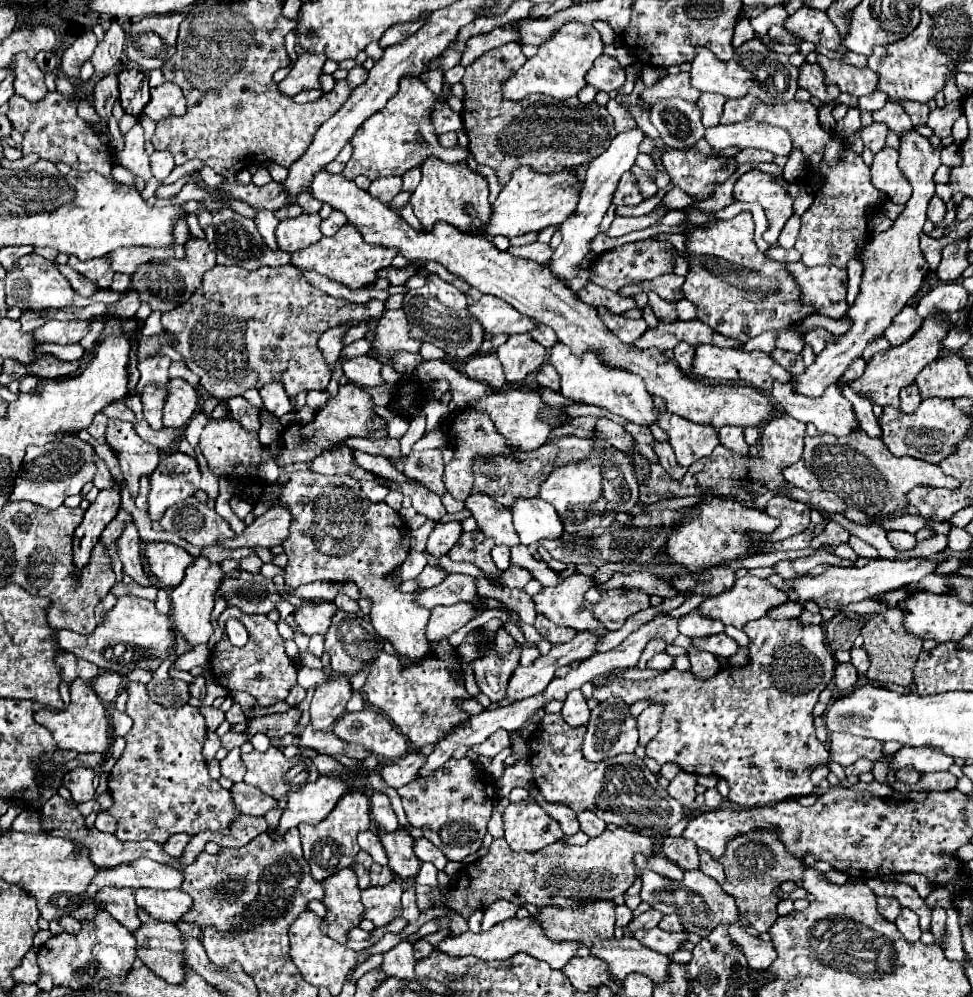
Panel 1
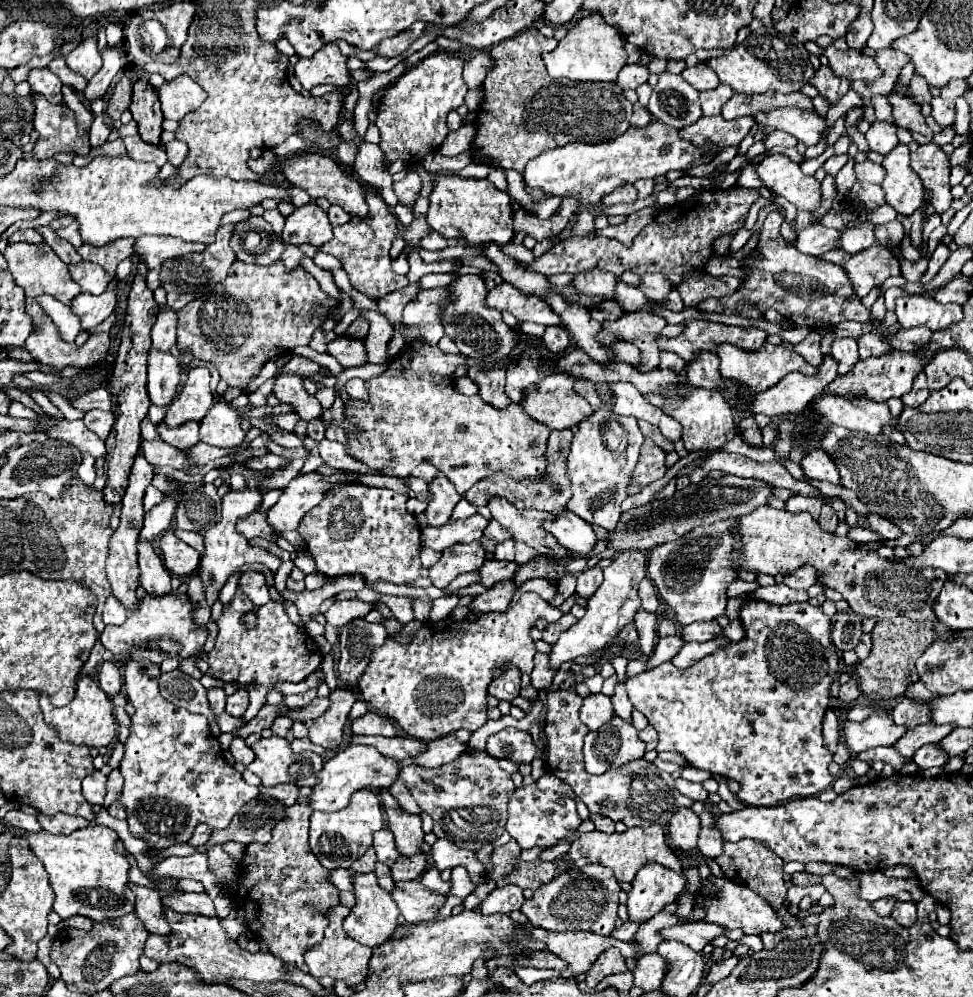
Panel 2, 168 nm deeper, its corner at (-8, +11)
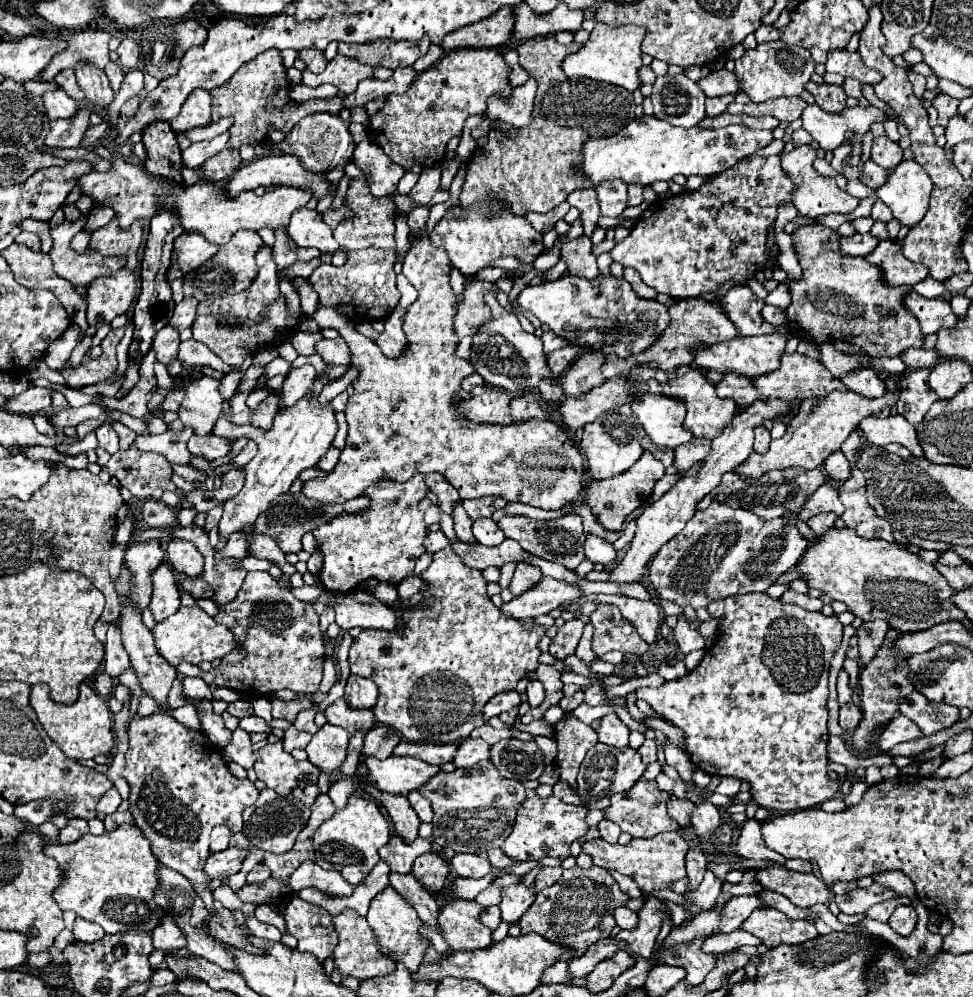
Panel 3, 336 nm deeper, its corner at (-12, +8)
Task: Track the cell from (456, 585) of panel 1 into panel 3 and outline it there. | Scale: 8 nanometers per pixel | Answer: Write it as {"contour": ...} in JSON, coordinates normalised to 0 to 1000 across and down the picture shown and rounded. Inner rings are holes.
{"contour":[[[530,569],[528,581],[524,585],[524,593],[528,597],[536,597],[539,593],[547,591],[557,579],[557,573],[553,569]]]}

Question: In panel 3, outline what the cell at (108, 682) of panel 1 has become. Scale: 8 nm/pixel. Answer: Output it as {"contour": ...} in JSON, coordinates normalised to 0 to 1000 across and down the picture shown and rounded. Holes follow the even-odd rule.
{"contour":[[[103,675],[99,679],[99,685],[97,685],[99,693],[105,697],[105,699],[111,699],[115,693],[117,693],[117,683],[113,679],[109,679],[109,675]]]}

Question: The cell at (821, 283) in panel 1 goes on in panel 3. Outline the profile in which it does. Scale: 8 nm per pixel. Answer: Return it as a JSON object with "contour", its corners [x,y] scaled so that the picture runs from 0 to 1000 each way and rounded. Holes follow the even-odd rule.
{"contour":[[[904,242],[898,254],[890,258],[894,264],[902,264],[906,268],[911,284],[917,288],[923,286],[941,286],[943,282],[950,282],[956,274],[956,270],[948,264],[937,264],[929,258],[927,246],[923,242]]]}

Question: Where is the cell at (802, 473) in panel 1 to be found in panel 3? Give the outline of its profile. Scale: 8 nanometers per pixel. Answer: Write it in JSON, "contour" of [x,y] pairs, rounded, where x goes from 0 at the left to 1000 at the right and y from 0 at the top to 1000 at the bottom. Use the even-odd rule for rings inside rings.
{"contour":[[[865,452],[855,454],[855,456],[849,460],[847,470],[851,472],[851,476],[853,476],[855,482],[869,482],[869,480],[874,480],[874,464],[872,464],[872,460],[867,458]]]}

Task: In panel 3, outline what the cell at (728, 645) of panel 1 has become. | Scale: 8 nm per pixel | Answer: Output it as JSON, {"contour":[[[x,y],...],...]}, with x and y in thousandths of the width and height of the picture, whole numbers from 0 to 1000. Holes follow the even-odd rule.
{"contour":[[[699,617],[699,623],[693,629],[693,641],[695,641],[695,645],[697,645],[697,649],[699,649],[699,653],[703,657],[707,657],[707,655],[724,649],[724,643],[721,643],[719,635],[717,633],[711,633],[707,629],[707,623],[705,623],[703,617]]]}

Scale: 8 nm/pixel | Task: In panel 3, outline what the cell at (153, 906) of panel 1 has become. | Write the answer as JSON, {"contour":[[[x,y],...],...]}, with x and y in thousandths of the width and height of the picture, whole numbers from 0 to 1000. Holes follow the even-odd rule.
{"contour":[[[226,904],[220,906],[222,910],[222,918],[216,920],[216,932],[218,932],[218,938],[228,942],[230,946],[238,948],[238,950],[247,950],[251,954],[257,954],[261,958],[269,958],[271,954],[269,952],[263,952],[257,948],[255,940],[257,940],[257,932],[249,932],[245,930],[243,922],[240,922],[240,916],[236,912],[232,912]]]}

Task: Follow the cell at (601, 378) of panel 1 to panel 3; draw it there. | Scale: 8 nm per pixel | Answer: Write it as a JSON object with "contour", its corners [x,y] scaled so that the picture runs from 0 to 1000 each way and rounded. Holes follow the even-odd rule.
{"contour":[[[664,394],[652,400],[650,412],[658,420],[668,442],[678,448],[695,450],[713,438],[711,432],[703,430],[705,406],[699,400]]]}

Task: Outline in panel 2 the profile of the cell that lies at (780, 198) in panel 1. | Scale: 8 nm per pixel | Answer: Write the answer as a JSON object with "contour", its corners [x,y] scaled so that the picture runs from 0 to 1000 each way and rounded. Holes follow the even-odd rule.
{"contour":[[[806,154],[787,156],[777,169],[781,181],[798,197],[808,199],[820,211],[835,213],[843,207],[843,183],[830,177]]]}

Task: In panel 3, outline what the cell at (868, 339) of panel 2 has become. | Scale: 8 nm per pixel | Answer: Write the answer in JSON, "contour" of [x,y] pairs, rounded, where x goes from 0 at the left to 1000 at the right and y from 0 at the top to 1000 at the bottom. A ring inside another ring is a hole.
{"contour":[[[939,350],[939,352],[931,352],[931,356],[927,356],[927,362],[931,364],[933,370],[960,370],[960,366],[964,364],[964,352],[962,350]]]}

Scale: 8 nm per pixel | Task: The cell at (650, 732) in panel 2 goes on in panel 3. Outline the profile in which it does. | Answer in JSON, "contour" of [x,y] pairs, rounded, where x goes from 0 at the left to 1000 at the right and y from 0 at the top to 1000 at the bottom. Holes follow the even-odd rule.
{"contour":[[[664,741],[662,747],[656,751],[656,755],[660,757],[660,763],[662,763],[664,767],[670,765],[670,763],[674,763],[674,745],[668,743],[668,741]]]}

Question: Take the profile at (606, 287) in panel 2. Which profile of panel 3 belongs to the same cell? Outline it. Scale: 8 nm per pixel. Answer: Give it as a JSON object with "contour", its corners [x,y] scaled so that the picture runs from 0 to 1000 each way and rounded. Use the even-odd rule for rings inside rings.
{"contour":[[[594,238],[578,244],[576,260],[582,262],[584,274],[590,278],[610,280],[617,274],[613,266],[613,256],[608,254],[608,242],[604,238]]]}

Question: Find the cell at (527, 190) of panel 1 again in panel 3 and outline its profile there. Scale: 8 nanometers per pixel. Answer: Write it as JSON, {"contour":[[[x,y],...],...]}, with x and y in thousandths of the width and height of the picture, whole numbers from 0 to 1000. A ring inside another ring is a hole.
{"contour":[[[662,115],[652,119],[631,137],[606,139],[598,149],[600,161],[596,163],[596,170],[610,186],[615,186],[619,180],[639,180],[645,186],[670,186],[672,182],[689,182],[697,174],[705,178],[732,178],[750,170],[754,163],[777,153],[779,149],[785,149],[789,143],[793,143],[793,139],[795,135],[787,129],[777,131],[763,125],[748,125],[742,129],[703,129],[693,127],[676,117]]]}

